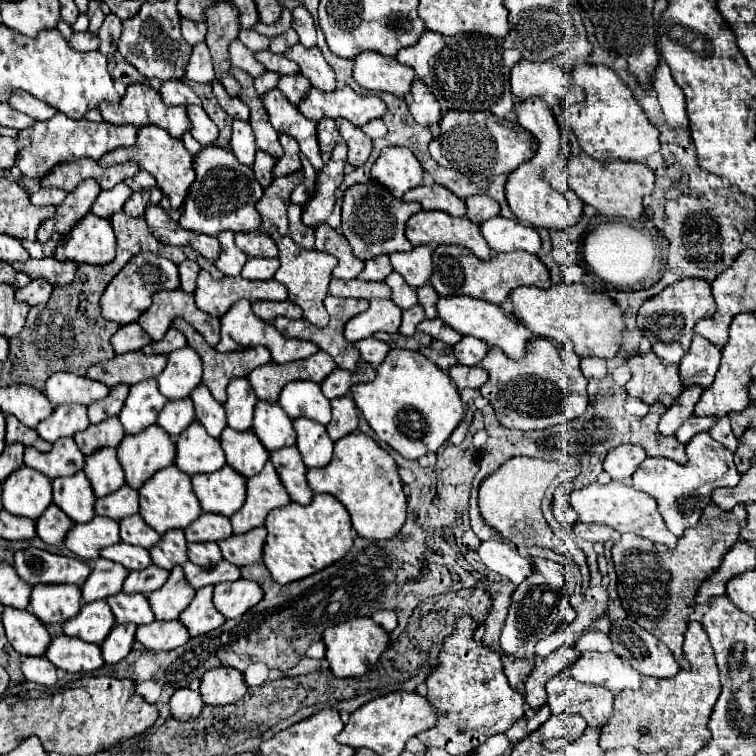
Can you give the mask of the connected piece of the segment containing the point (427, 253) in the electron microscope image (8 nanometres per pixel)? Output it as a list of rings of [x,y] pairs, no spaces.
[[[417,246],[411,252],[395,252],[391,254],[391,264],[393,270],[399,272],[405,282],[413,288],[419,288],[431,280],[431,246]]]

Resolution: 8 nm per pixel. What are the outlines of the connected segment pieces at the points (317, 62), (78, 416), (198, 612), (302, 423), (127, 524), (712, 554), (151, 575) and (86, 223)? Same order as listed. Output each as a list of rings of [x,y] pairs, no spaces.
[[[303,44],[291,46],[285,56],[293,62],[299,64],[299,72],[309,78],[309,82],[323,90],[323,92],[333,92],[337,88],[337,80],[333,76],[333,70],[329,68],[329,64],[325,62],[325,58],[321,56],[321,52],[317,48],[305,48]]]
[[[65,404],[55,408],[53,414],[37,426],[37,434],[47,442],[55,442],[59,438],[73,438],[87,426],[87,408],[79,404]]]
[[[213,586],[199,588],[193,602],[189,604],[189,608],[185,612],[181,612],[181,616],[179,616],[179,620],[189,630],[191,638],[203,636],[203,634],[219,628],[221,624],[225,624],[225,616],[217,612],[217,608],[211,602],[211,596],[213,596]]]
[[[297,418],[293,420],[293,426],[297,432],[297,448],[307,468],[327,466],[333,458],[333,440],[327,436],[325,426],[309,418]]]
[[[139,514],[123,518],[119,524],[121,524],[121,542],[131,546],[141,546],[149,550],[161,538],[157,532],[153,532],[153,528],[149,528],[149,524],[145,524],[145,520],[141,520]]]
[[[709,504],[709,508],[703,510],[697,528],[687,530],[673,550],[633,534],[619,536],[619,540],[613,544],[613,562],[619,578],[617,592],[623,610],[627,612],[629,620],[647,632],[653,632],[653,636],[667,644],[681,670],[691,668],[683,656],[683,636],[691,622],[691,614],[695,612],[695,596],[701,580],[715,572],[717,564],[721,564],[721,556],[725,556],[729,546],[739,540],[743,526],[745,504],[737,504],[737,508],[731,512],[721,510],[717,504]]]
[[[153,564],[141,572],[129,572],[129,576],[125,578],[125,584],[123,584],[123,592],[125,594],[151,594],[167,582],[167,576],[169,576],[169,572],[165,572]]]
[[[93,214],[85,216],[69,232],[69,236],[59,242],[55,258],[61,262],[69,260],[75,264],[109,264],[115,258],[115,234],[111,222]]]

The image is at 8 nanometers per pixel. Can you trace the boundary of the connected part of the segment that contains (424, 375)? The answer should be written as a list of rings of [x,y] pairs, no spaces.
[[[389,350],[387,358],[377,368],[377,378],[353,386],[351,396],[379,440],[407,460],[437,452],[465,416],[459,390],[451,378],[415,350]]]

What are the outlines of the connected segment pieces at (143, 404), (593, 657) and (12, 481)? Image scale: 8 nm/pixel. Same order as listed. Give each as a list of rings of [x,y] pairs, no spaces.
[[[155,380],[133,384],[125,400],[125,406],[119,414],[125,434],[139,434],[143,428],[153,426],[165,404],[167,398],[159,392]]]
[[[585,652],[571,670],[577,682],[603,686],[613,694],[619,694],[625,688],[637,690],[641,686],[641,674],[629,668],[615,652]]]
[[[19,468],[3,482],[3,506],[15,516],[37,520],[51,500],[51,480],[33,468]]]

